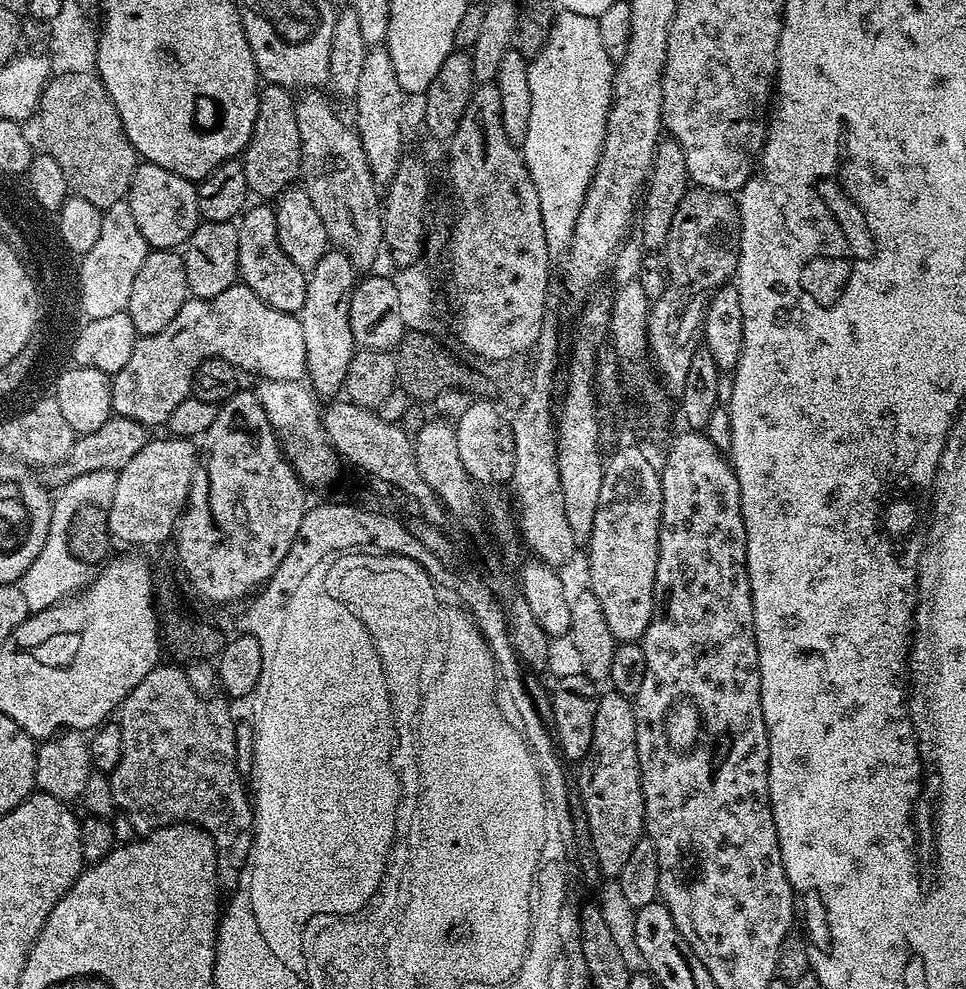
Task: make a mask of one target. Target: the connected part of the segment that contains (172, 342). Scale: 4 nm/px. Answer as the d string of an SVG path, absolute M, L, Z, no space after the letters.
M237 282L209 300L190 298L166 330L137 339L134 354L110 380L113 413L145 426L167 425L178 402L190 395L198 366L210 358L222 358L241 373L257 372L257 377L278 382L294 382L308 371L299 315L266 306L250 286Z

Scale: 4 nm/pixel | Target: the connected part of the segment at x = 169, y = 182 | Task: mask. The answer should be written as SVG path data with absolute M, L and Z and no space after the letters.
M137 163L132 185L126 197L130 214L142 230L149 249L176 250L188 243L194 230L202 223L196 197L196 184L157 164Z

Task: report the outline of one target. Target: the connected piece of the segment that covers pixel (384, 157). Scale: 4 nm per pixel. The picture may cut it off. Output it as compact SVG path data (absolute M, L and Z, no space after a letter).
M369 47L354 97L356 104L354 127L356 133L360 135L362 150L366 150L368 169L377 182L391 182L394 178L394 170L398 170L398 162L405 151L404 100L406 93L398 83L398 74L394 74L394 62L390 62L387 47Z

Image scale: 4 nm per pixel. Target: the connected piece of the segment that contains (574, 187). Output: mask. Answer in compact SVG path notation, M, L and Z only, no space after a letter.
M557 15L549 27L548 41L537 55L531 57L528 66L530 126L526 126L522 155L534 182L534 190L538 190L538 206L542 206L542 230L546 230L546 250L552 262L563 261L572 245L574 226L598 166L608 112L612 109L614 62L606 54L606 46L602 46L599 25L599 19L595 16Z

